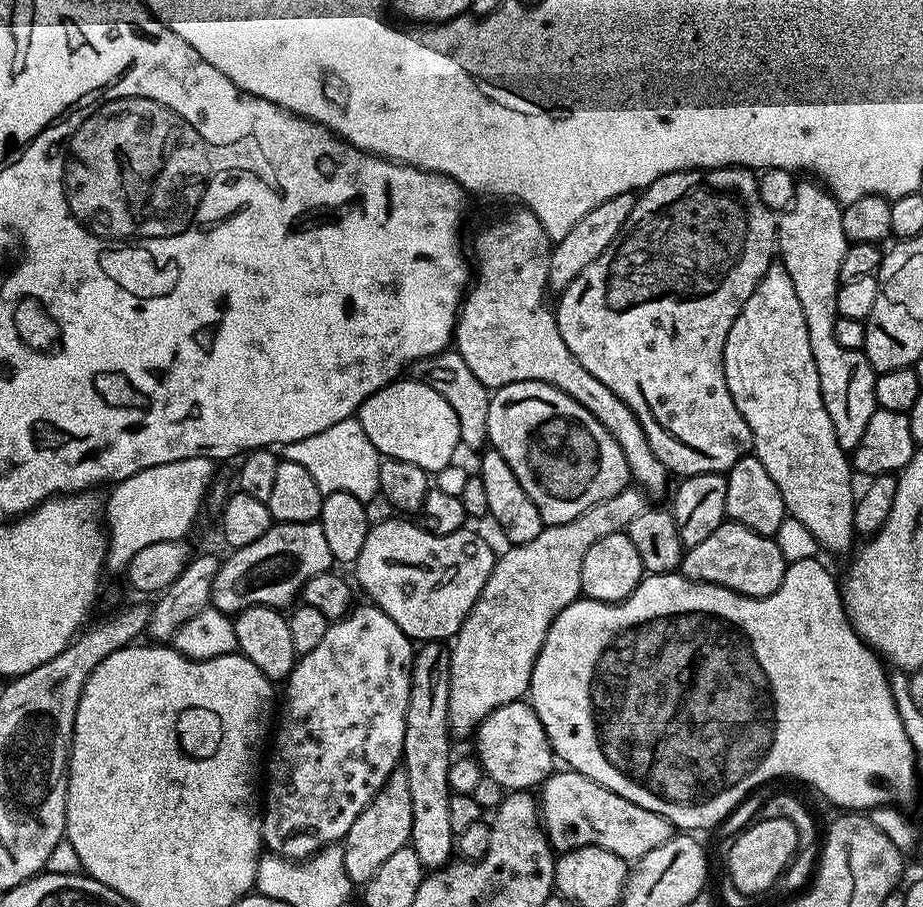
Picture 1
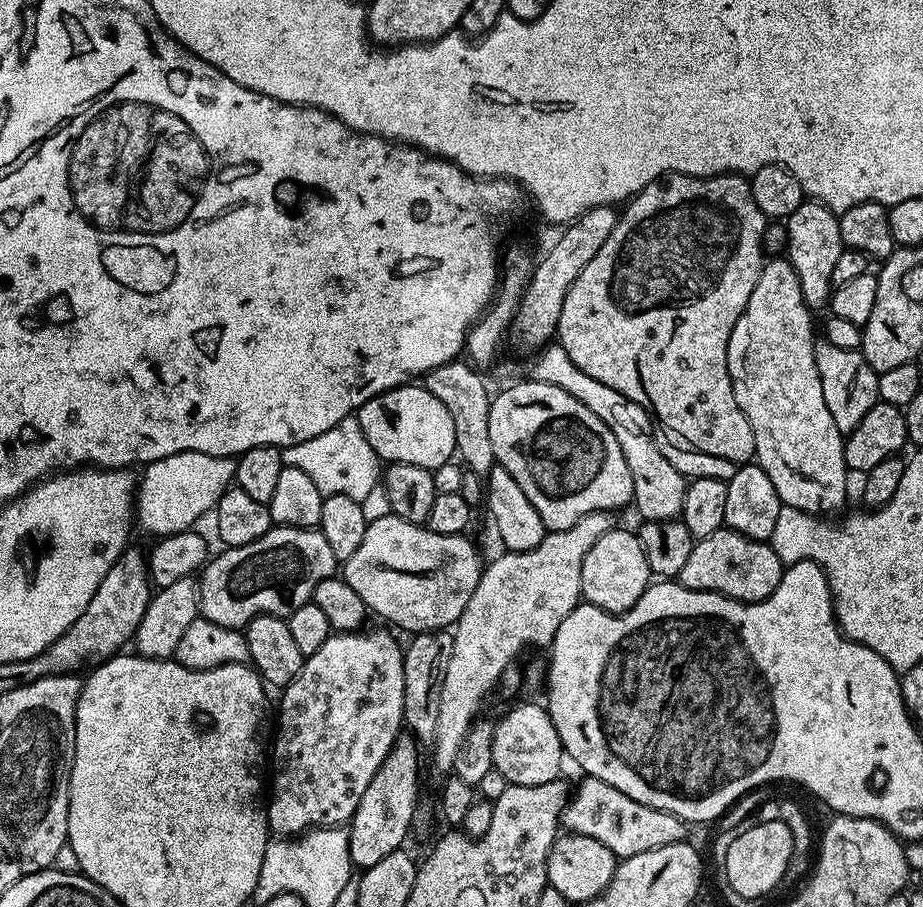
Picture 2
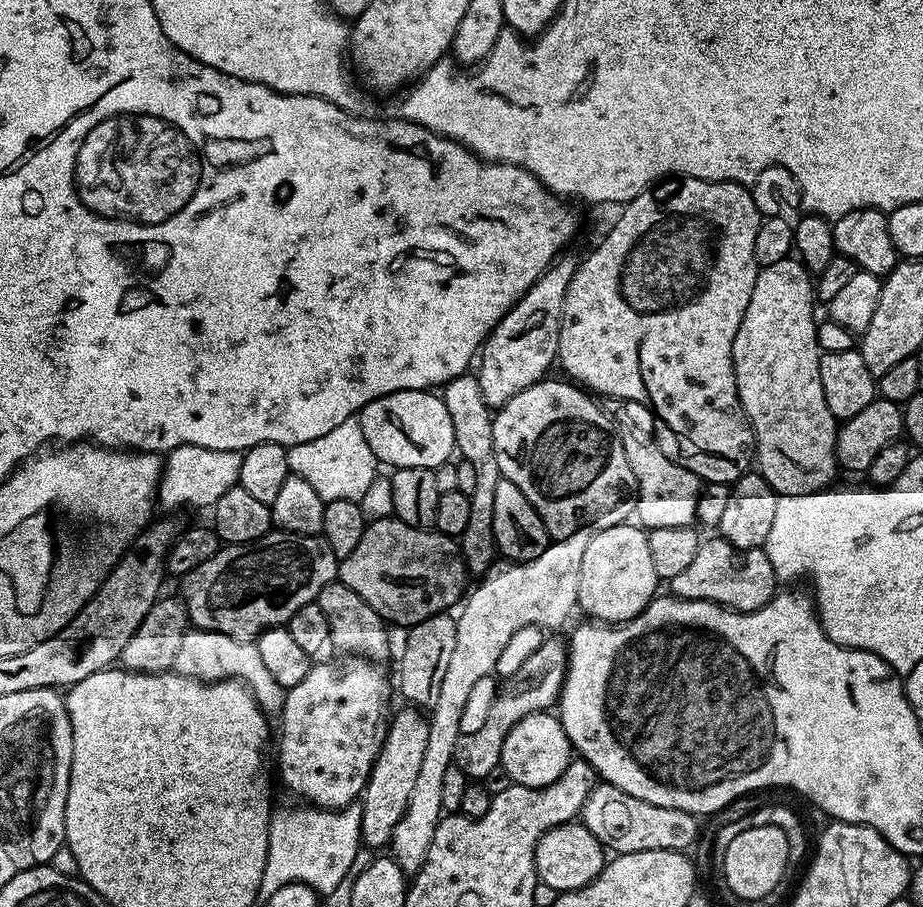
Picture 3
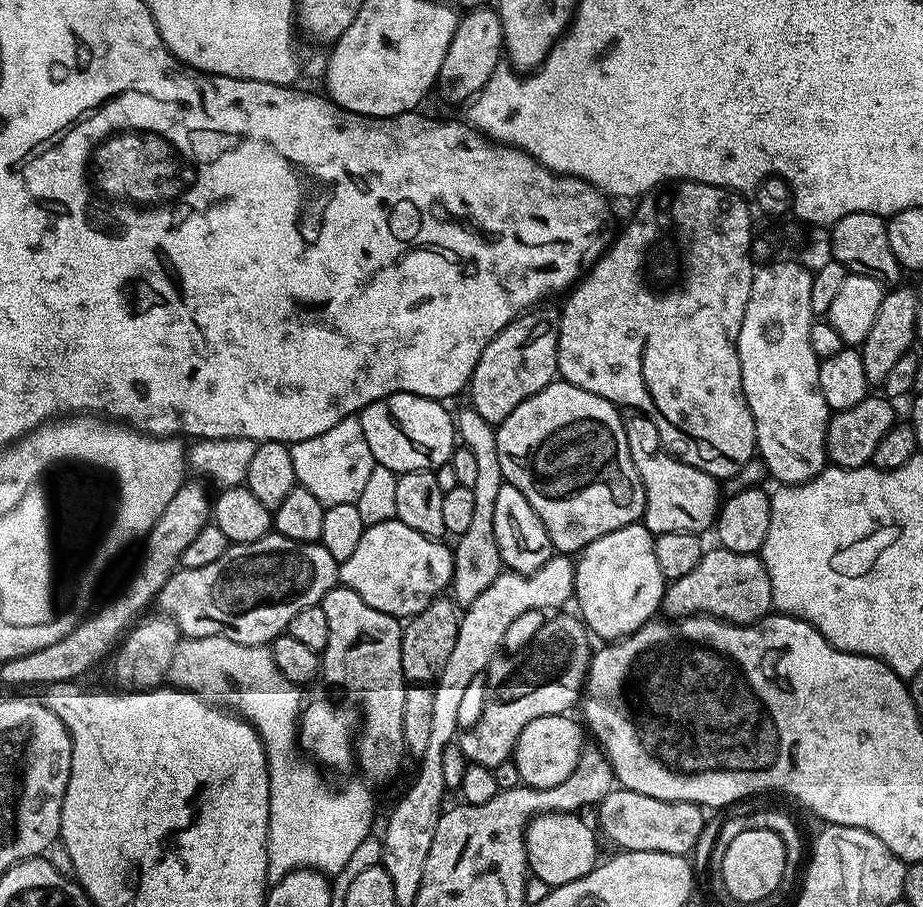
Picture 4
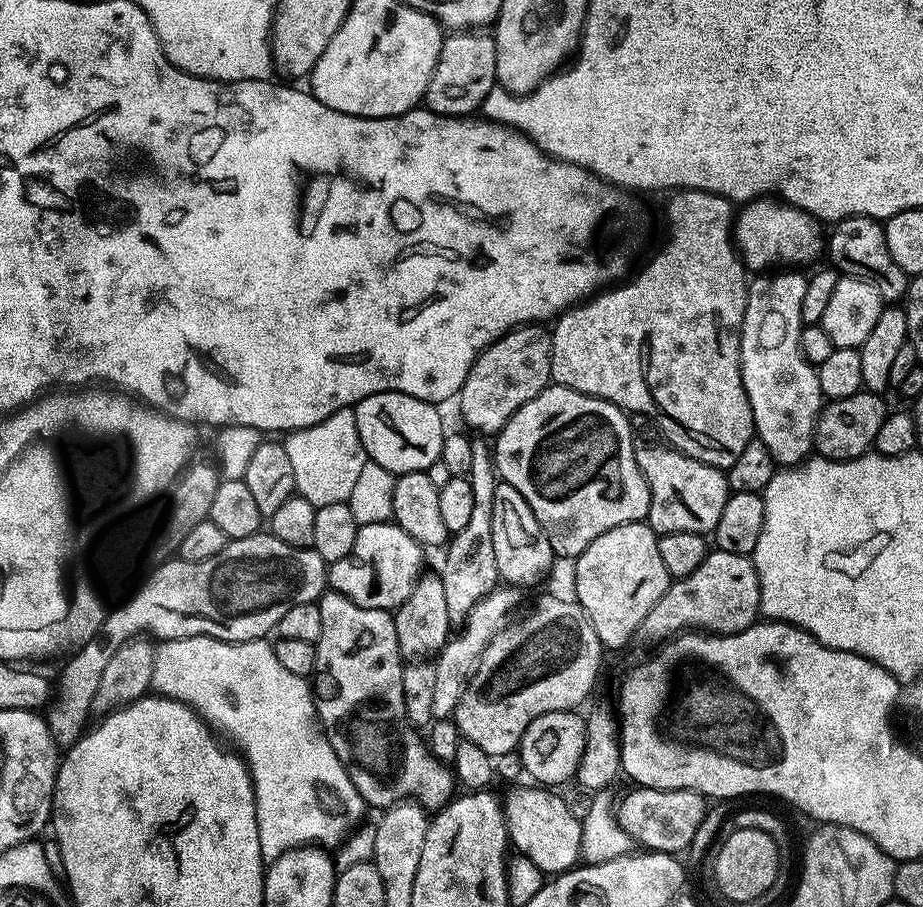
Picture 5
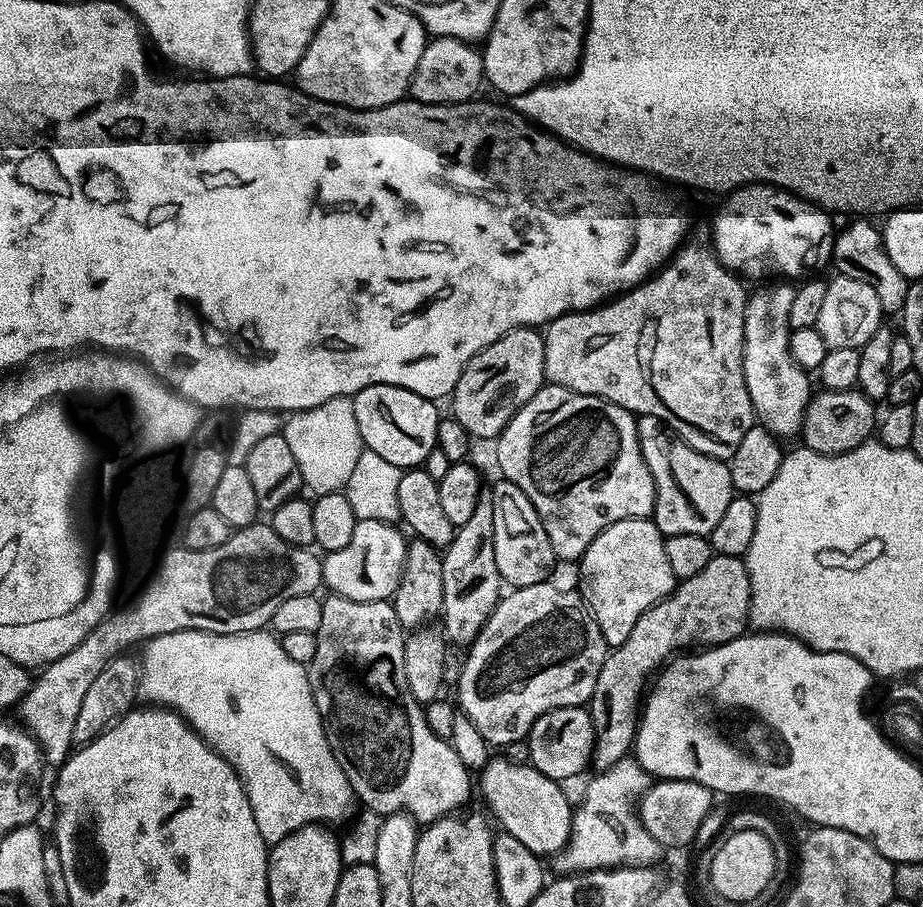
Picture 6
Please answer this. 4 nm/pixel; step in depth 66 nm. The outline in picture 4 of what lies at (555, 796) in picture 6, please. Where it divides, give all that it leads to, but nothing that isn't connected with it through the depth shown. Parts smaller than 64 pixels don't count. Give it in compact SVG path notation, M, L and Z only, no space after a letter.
M549 812L532 817L528 829L524 831L524 845L528 855L528 870L535 879L546 882L549 889L574 882L596 867L596 836L598 832L583 820L583 815L575 812Z

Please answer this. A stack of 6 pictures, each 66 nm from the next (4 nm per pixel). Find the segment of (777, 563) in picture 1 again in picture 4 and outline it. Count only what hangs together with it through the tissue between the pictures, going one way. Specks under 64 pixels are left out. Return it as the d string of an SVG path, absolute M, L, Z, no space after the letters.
M712 546L690 574L682 574L665 587L662 612L668 618L715 616L730 624L755 624L769 615L771 605L770 580L759 555L734 554L734 550Z

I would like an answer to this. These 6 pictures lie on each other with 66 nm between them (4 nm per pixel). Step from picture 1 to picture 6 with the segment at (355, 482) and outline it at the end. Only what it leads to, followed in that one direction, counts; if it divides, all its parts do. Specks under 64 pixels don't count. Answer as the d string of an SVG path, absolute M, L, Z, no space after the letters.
M336 396L322 406L289 415L283 421L282 435L286 446L290 446L290 454L294 454L296 471L300 473L303 487L309 488L316 498L344 492L350 482L350 474L354 474L354 466L358 466L358 458L366 451L364 439L358 430L358 418L354 418L354 406L347 396Z

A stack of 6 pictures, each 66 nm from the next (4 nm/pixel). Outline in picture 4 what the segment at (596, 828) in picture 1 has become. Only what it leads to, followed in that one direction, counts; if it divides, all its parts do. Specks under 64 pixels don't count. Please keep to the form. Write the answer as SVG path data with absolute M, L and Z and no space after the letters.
M613 787L598 805L598 828L626 852L661 852L687 857L688 851L700 840L704 832L705 809L690 802L674 802L650 798L629 788Z

